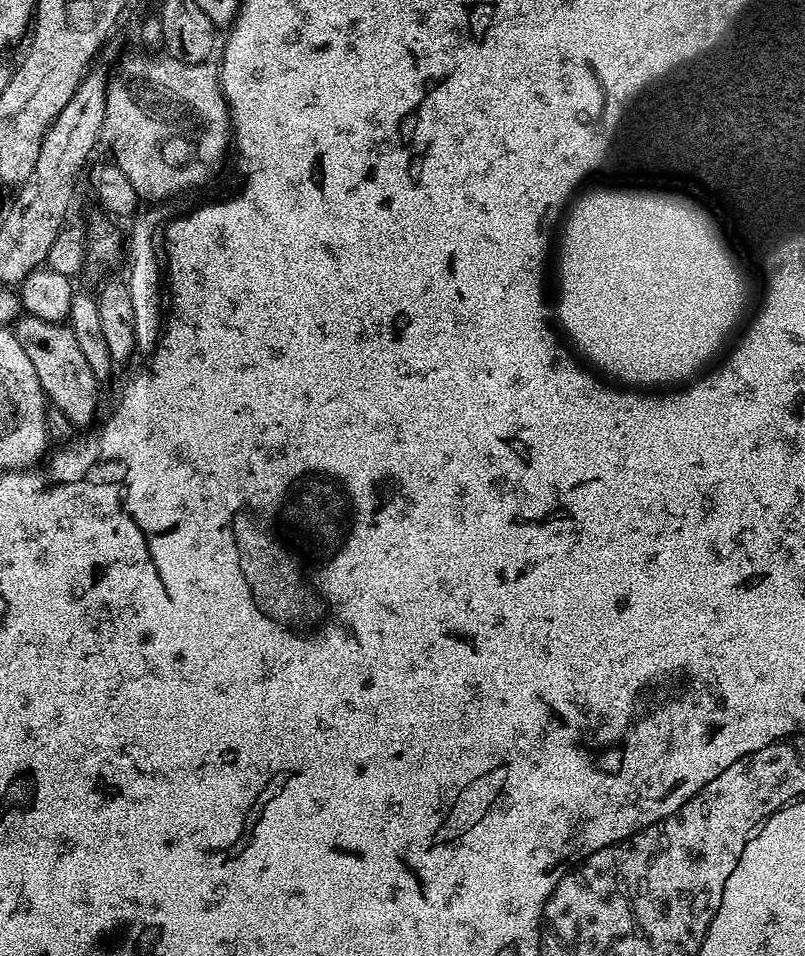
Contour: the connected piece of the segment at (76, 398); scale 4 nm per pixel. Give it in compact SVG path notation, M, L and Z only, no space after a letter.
M24 314L15 321L14 333L38 374L47 401L62 410L77 429L87 429L97 419L96 407L100 404L100 388L96 385L99 384L98 377L86 363L86 357L82 355L72 329L67 323L43 321L42 318Z

